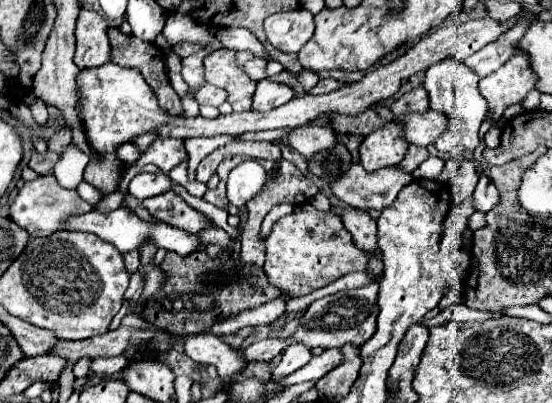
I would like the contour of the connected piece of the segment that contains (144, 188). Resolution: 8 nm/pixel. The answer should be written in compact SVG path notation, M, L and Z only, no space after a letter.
M157 172L157 174L139 174L131 180L129 184L129 194L135 196L139 202L143 202L145 198L151 198L151 196L159 196L167 190L171 190L173 182L167 174L163 172Z

